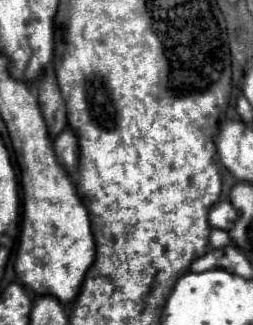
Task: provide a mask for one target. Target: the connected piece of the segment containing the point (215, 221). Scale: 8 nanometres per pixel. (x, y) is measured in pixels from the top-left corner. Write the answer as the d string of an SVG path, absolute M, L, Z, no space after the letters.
M223 200L223 202L213 206L213 210L209 214L209 224L213 228L231 230L231 226L235 224L235 218L237 218L237 210L231 206L229 200Z

